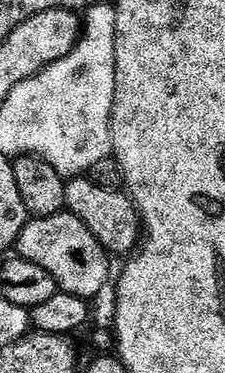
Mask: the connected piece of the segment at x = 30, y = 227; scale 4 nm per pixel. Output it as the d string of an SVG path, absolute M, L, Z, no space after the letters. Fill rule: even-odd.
M63 213L44 219L31 218L20 233L16 251L21 258L34 262L40 269L50 273L59 289L87 301L94 301L110 279L111 256L84 221L73 214Z

